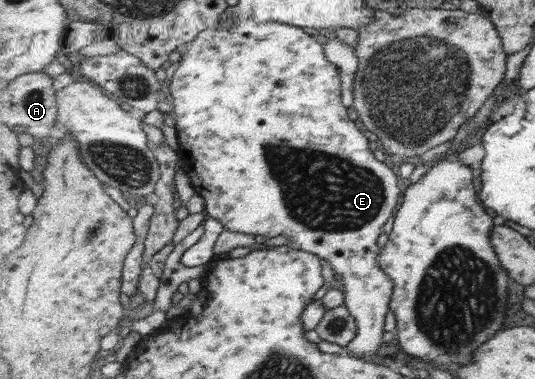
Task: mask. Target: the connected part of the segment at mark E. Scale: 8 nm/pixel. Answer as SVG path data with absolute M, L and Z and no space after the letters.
M222 16L219 19L219 24L214 27L204 31L201 31L194 41L191 41L190 44L187 44L185 50L182 51L181 60L178 63L179 66L177 70L174 72L172 80L167 83L167 91L168 98L173 104L174 107L174 116L176 117L175 128L178 135L178 145L179 152L181 153L181 161L182 167L185 169L185 172L189 174L192 185L194 189L196 189L197 193L200 194L205 200L204 211L207 215L211 215L215 217L214 219L218 219L222 225L224 225L224 229L230 231L238 231L238 233L248 233L252 235L262 235L266 238L278 237L278 235L284 235L291 239L291 245L294 247L298 247L300 250L305 252L310 252L316 254L320 258L324 258L331 265L332 269L334 269L334 273L340 274L342 277L341 285L344 287L344 291L346 292L346 305L350 310L350 313L356 318L358 324L358 331L356 337L346 346L345 350L350 351L354 356L357 356L358 359L360 357L368 357L369 355L374 355L378 349L380 349L380 345L382 345L382 337L384 337L385 331L385 321L386 315L390 313L391 309L391 297L393 294L393 283L392 280L389 279L388 274L384 273L384 270L379 266L379 255L382 247L378 247L376 243L378 243L378 237L380 237L380 233L383 232L384 224L390 219L390 217L395 217L395 212L398 210L398 205L400 205L400 185L398 185L398 175L385 165L384 162L381 162L379 158L375 156L375 152L370 149L370 141L368 137L358 129L358 125L354 123L354 120L350 119L350 115L348 115L348 106L344 105L343 102L343 89L342 89L342 80L341 75L338 73L338 68L334 63L332 63L327 58L327 49L325 45L322 43L318 43L314 36L309 35L298 26L283 24L280 22L262 22L262 21L244 21L239 22L238 20L225 20L225 17Z

